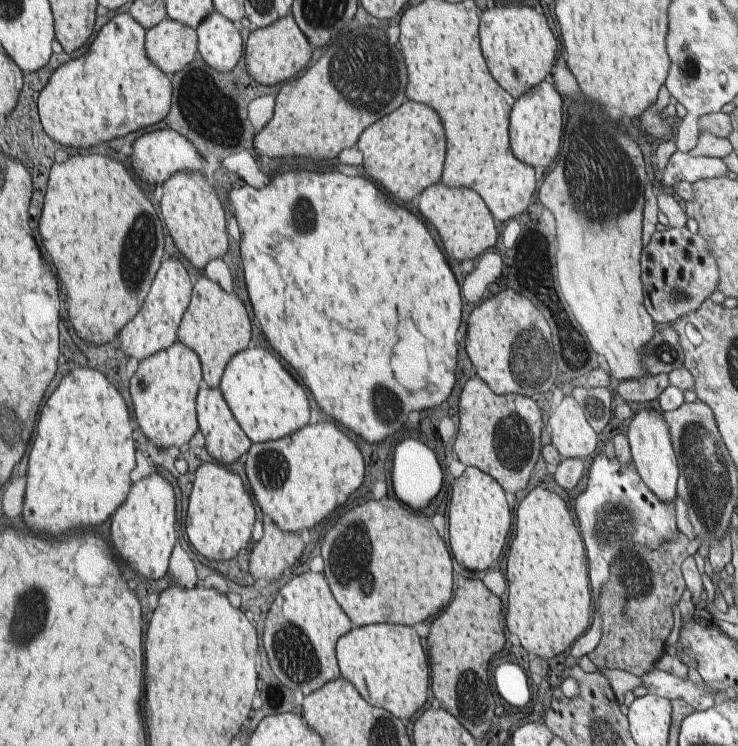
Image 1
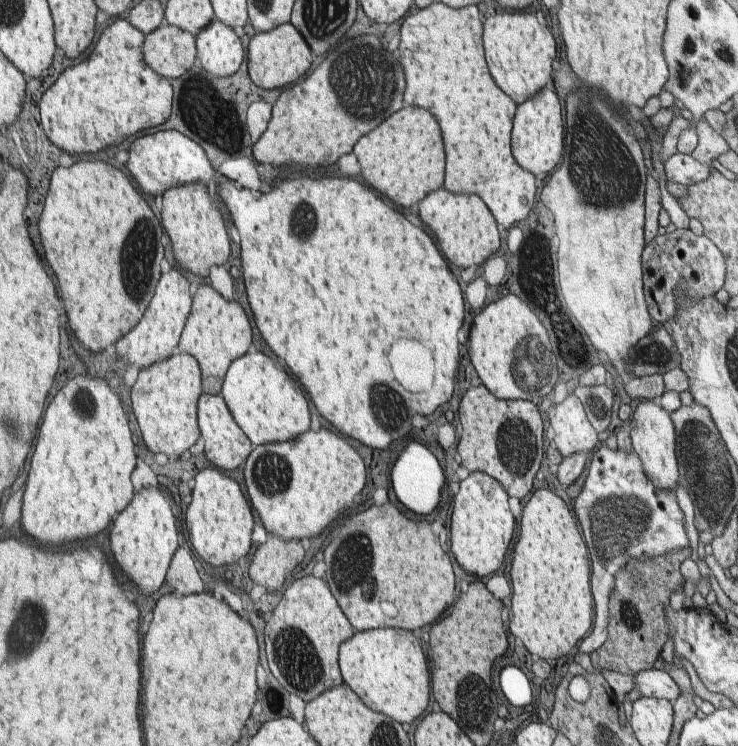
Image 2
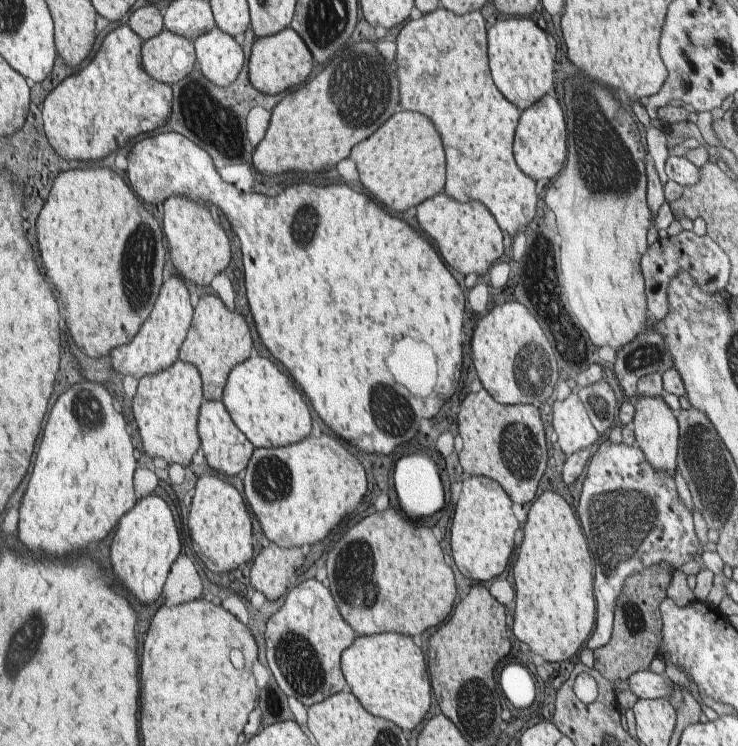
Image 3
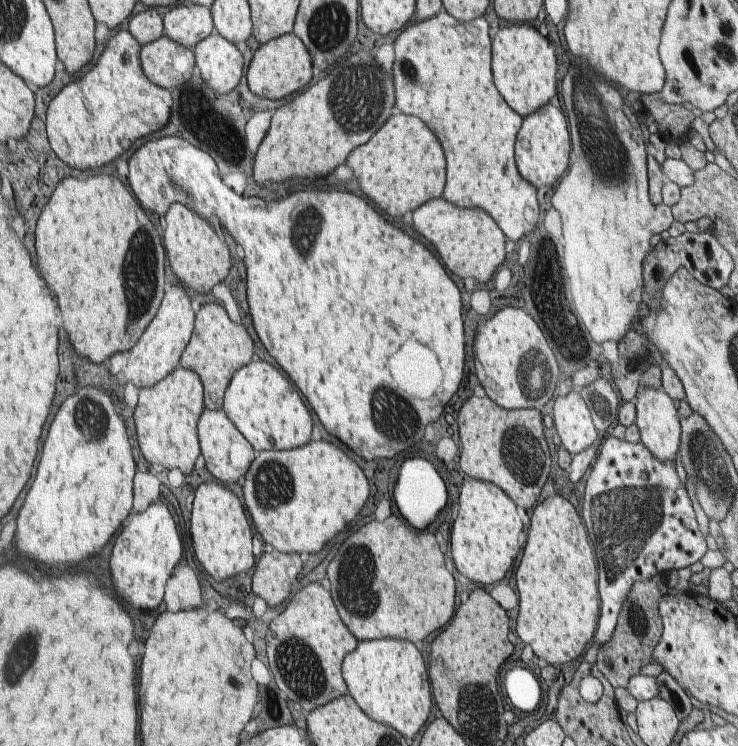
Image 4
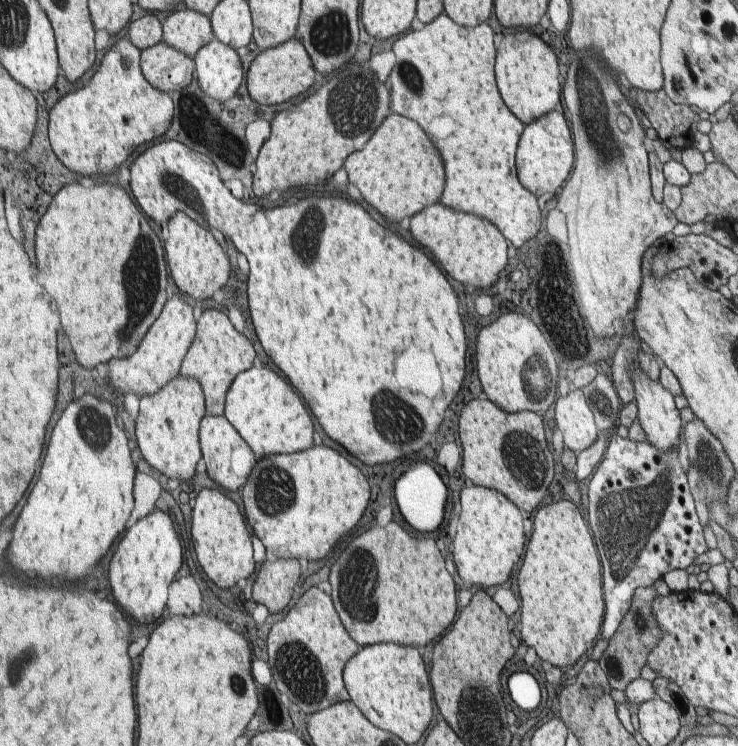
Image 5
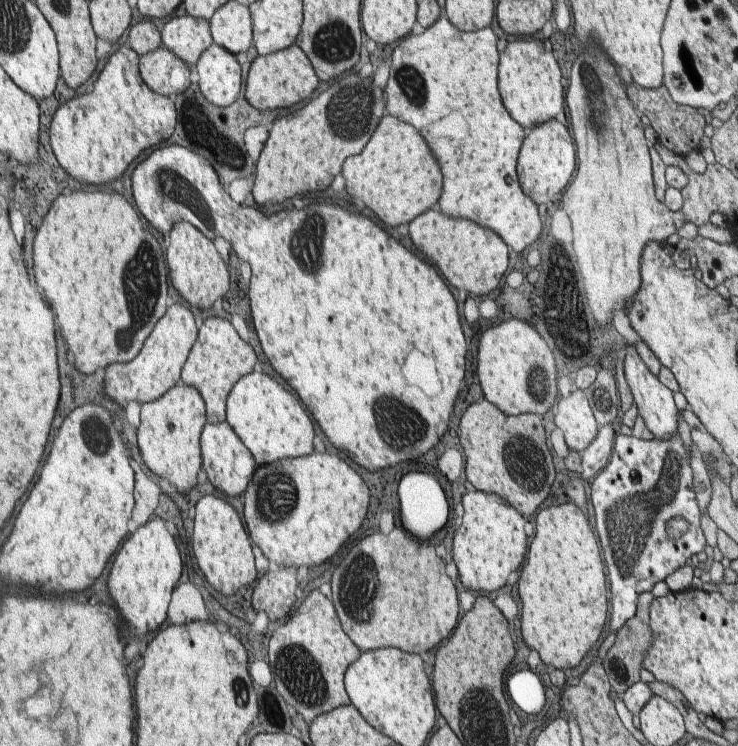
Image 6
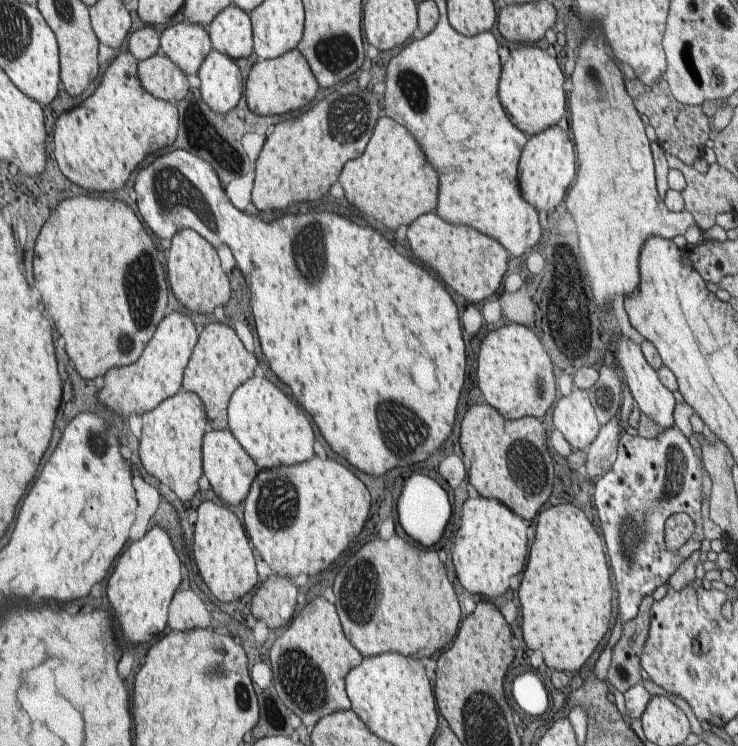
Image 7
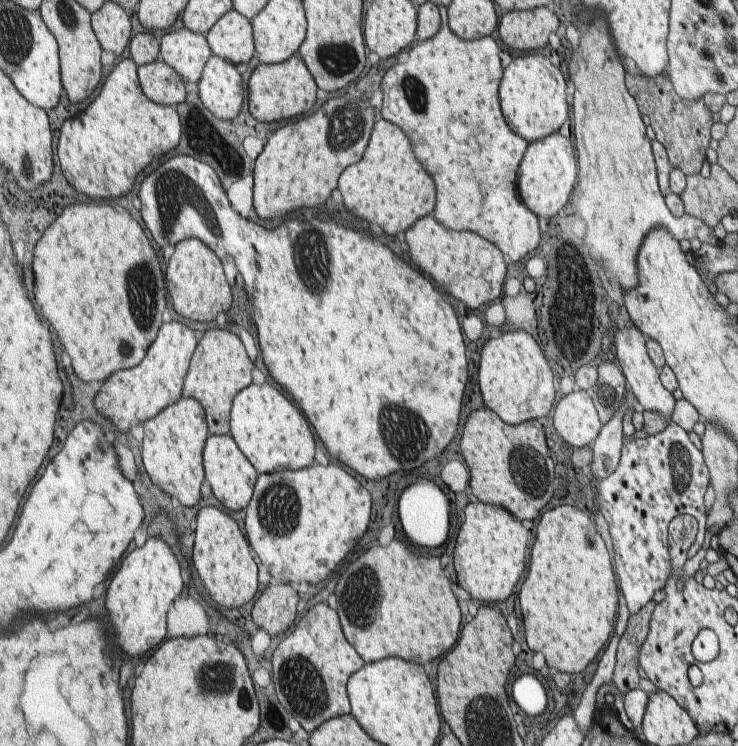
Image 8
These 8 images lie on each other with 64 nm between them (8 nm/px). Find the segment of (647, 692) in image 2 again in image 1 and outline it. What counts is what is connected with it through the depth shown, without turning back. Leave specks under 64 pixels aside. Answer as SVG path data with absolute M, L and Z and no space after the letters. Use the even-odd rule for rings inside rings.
M656 668L644 673L641 679L642 688L646 688L650 695L664 697L668 700L682 698L696 711L705 711L715 705L712 693L716 691L706 684L696 686L689 679L682 680Z

